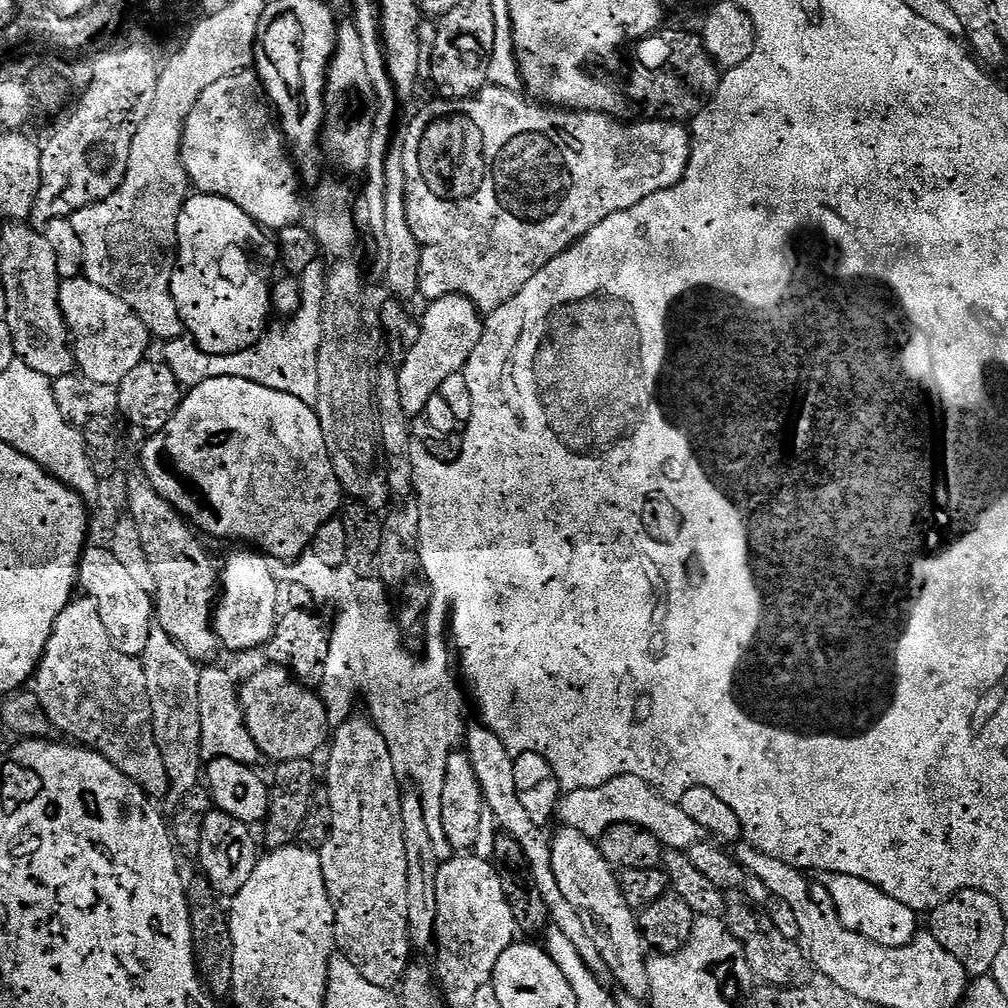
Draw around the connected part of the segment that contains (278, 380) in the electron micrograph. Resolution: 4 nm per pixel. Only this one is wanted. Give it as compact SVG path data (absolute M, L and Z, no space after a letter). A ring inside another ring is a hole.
M318 258L300 273L300 303L295 312L288 319L285 319L288 321L280 324L273 323L254 346L234 354L211 356L203 352L190 338L169 340L163 345L163 363L168 365L168 369L174 374L174 378L179 384L188 390L198 387L199 384L210 378L244 378L250 382L257 382L260 386L266 386L267 389L290 394L294 398L306 402L307 405L315 407L318 398L318 350L321 348L322 338L321 310L326 280L327 261Z

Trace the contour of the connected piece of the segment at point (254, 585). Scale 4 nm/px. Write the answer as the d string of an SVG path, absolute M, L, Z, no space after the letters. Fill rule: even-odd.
M256 550L232 552L224 560L218 576L218 603L214 608L214 631L217 640L232 652L248 652L251 648L263 649L276 629L276 580L272 577L273 565Z

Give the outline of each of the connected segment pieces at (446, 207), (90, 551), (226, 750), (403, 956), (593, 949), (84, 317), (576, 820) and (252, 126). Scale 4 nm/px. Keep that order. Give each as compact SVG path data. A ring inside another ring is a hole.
M486 86L478 95L468 100L436 98L433 101L433 104L426 105L413 118L412 125L404 136L404 148L402 147L408 222L410 230L414 230L414 238L420 243L419 295L425 296L425 301L428 302L443 296L465 296L484 314L498 310L498 306L513 300L522 286L526 286L526 282L530 282L530 278L538 274L538 270L546 267L554 257L561 256L587 232L594 230L598 222L610 218L610 214L618 214L622 210L630 210L630 206L638 206L638 202L650 198L650 194L658 194L676 185L686 174L692 153L689 129L675 120L644 118L641 124L623 124L623 119L603 116L600 112L569 112L541 106L525 98L519 91L495 86Z
M85 547L78 565L78 588L80 588L85 597L94 602L94 606L98 610L98 618L102 618L102 626L106 626L106 634L110 638L110 642L114 646L114 650L118 650L127 656L137 658L143 657L144 647L154 627L154 600L150 595L149 589L144 588L136 581L136 576L111 552L108 548L92 548Z
M216 666L205 667L208 669L205 672L203 669L196 678L198 710L202 718L201 757L209 761L221 756L249 766L260 766L260 763L265 763L266 758L262 750L258 750L254 738L250 738L250 730L244 721L244 711L240 708L237 681L232 681L230 673L212 667Z
M353 714L335 729L336 737L331 737L328 752L328 808L332 811L332 829L328 832L328 841L324 845L319 845L318 851L320 861L322 862L322 878L324 886L328 891L328 897L332 900L332 908L336 911L336 923L334 925L334 944L337 949L342 951L343 959L358 970L358 974L362 978L366 978L366 982L370 982L374 986L385 990L391 989L391 984L395 985L397 981L404 975L404 969L410 961L408 955L408 932L410 933L410 925L408 923L408 913L410 911L410 901L408 898L408 890L410 887L410 875L408 876L408 863L410 857L408 855L408 847L404 842L404 825L400 823L400 798L402 789L396 779L398 773L392 762L392 755L389 753L388 744L385 743L380 731L377 730L371 719L362 717L359 714Z
M475 723L469 728L467 725L462 744L470 758L470 766L474 766L474 774L478 774L478 786L484 795L485 809L490 813L491 819L493 816L500 823L499 831L512 838L521 848L523 863L528 866L527 875L542 898L549 921L555 928L562 930L562 934L566 934L566 938L574 944L574 950L578 950L582 962L595 974L596 979L601 982L607 981L608 967L606 962L602 962L602 954L598 954L598 946L590 942L582 926L582 918L578 918L578 910L574 910L574 906L566 902L562 890L558 890L558 878L554 878L552 866L552 841L549 833L541 825L530 822L530 814L526 814L522 802L518 802L518 786L514 786L513 753L509 752L502 740L489 728L484 727L483 723Z
M86 278L64 280L60 286L60 312L70 333L74 364L85 381L119 386L122 378L149 355L150 337L146 326L123 296L110 294Z
M619 776L602 786L593 788L573 788L561 795L558 805L558 820L563 827L578 830L584 836L599 838L610 826L633 824L645 828L665 849L687 850L701 843L706 833L694 818L685 814L679 803L657 794L642 778Z
M251 71L237 72L230 78L218 78L218 82L202 90L195 106L190 110L188 121L184 124L182 163L193 189L234 202L234 206L238 206L238 210L245 212L261 229L279 230L301 219L302 184L298 179L298 170L286 151L285 139L283 142L280 138L276 124L272 121L273 113L270 108L268 113L267 107L269 108L269 105L262 95L261 85Z

